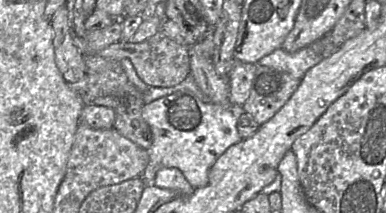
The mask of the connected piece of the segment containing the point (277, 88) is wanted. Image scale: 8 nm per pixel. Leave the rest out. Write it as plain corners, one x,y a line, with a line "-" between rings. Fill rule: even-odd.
257,64
249,97
240,106
239,110
250,114
257,123
262,125
269,121
285,105
297,90
300,81
301,79
294,78
287,72

